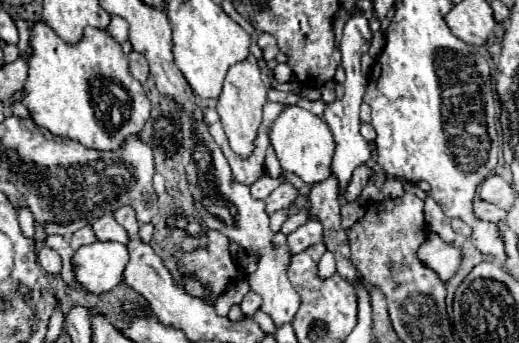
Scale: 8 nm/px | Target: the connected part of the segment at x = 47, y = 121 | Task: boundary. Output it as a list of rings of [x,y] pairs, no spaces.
[[[36,23],[32,27],[30,45],[34,49],[34,55],[30,57],[30,71],[24,87],[28,95],[22,103],[28,107],[36,125],[46,127],[52,135],[78,141],[88,149],[104,151],[120,149],[130,135],[142,133],[150,117],[150,101],[142,85],[130,75],[128,57],[122,53],[120,43],[116,43],[106,31],[86,27],[84,37],[78,45],[66,45],[46,23]]]

